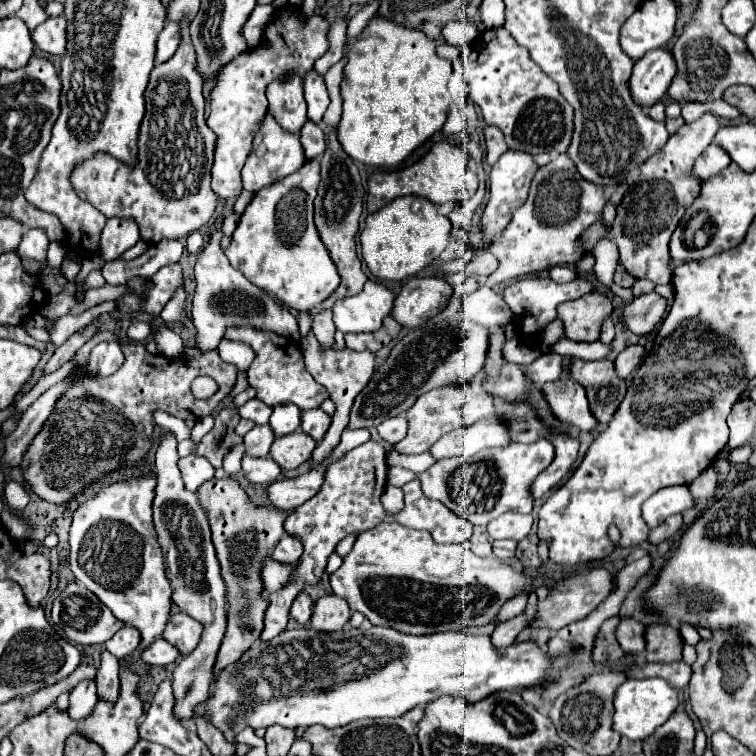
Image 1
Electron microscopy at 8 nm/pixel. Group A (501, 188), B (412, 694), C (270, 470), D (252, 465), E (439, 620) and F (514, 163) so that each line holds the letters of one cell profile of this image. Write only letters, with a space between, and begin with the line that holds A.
A F
B
C D
E

